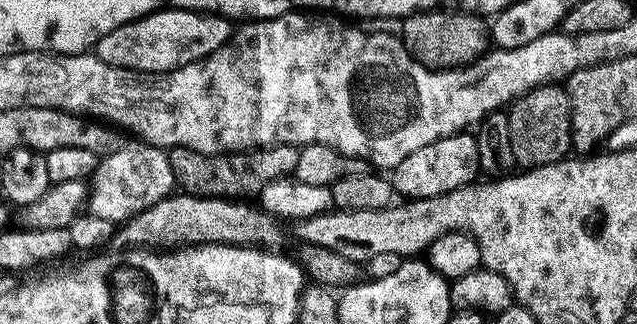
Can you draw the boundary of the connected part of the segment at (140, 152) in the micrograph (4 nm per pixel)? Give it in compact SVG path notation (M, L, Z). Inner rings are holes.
M133 142L137 144L122 143L119 150L115 150L110 156L102 156L98 159L97 169L93 171L87 184L87 212L95 218L107 218L115 226L124 225L125 221L138 216L143 210L155 206L166 196L174 191L175 185L171 174L171 162L169 153L164 148L156 148L153 144Z

